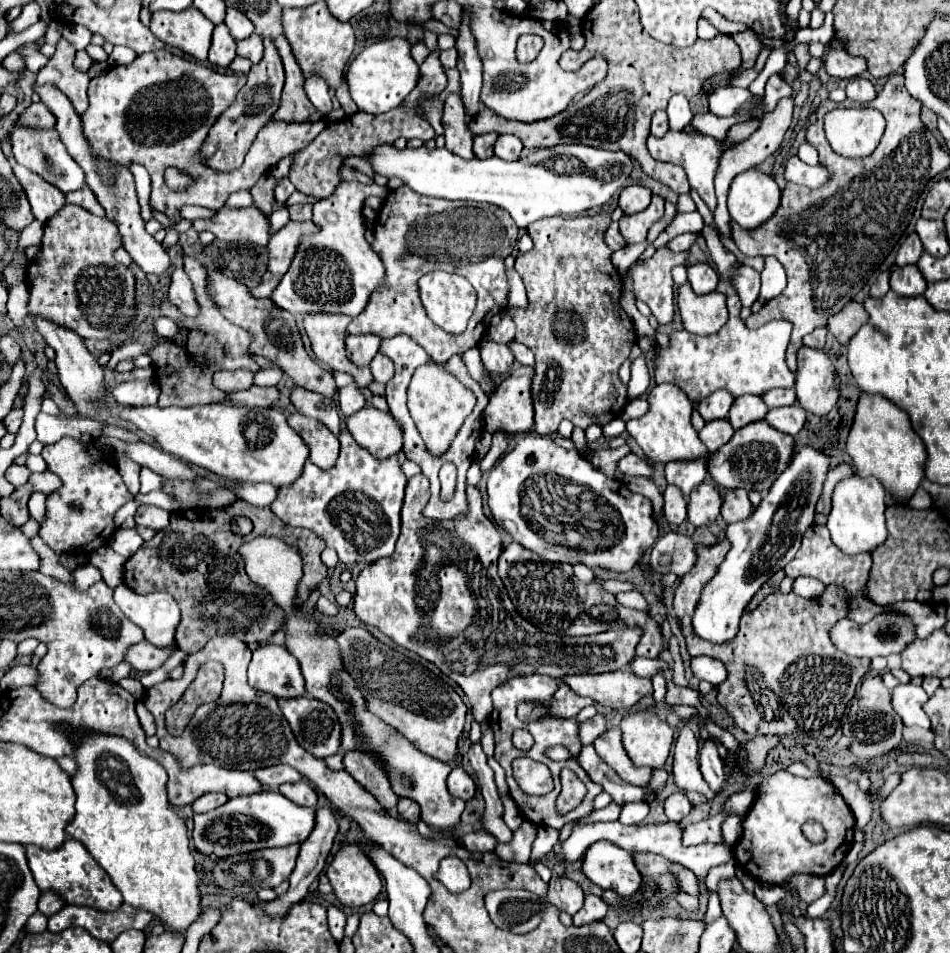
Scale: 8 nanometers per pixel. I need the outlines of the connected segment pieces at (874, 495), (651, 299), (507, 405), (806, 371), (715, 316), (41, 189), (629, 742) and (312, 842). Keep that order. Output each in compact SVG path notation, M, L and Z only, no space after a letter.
M851 475L843 479L833 491L833 509L827 521L833 543L847 555L873 551L873 547L883 543L887 535L885 509L885 487L877 483L875 477Z
M659 247L653 257L633 265L629 275L633 279L635 295L639 301L651 307L659 325L669 325L673 321L673 277L671 269L675 265L687 265L689 251L673 253L669 247Z
M519 365L511 371L495 393L489 397L489 405L483 411L483 429L495 433L505 429L507 433L525 433L533 427L533 397L531 381L535 369Z
M809 347L797 351L795 393L799 405L813 415L825 415L833 409L839 397L839 381L831 359L823 351Z
M687 283L677 291L677 305L685 329L697 335L717 333L727 321L725 295L719 291L709 295L695 295Z
M17 165L13 167L17 181L23 185L23 191L33 207L33 215L37 221L47 223L53 215L57 215L65 205L65 193L59 191L55 185L41 179L37 173Z
M635 711L621 721L623 745L629 759L637 765L659 769L665 765L671 745L673 729L655 713Z
M327 805L327 807L321 807L321 809L315 813L315 827L313 827L311 835L301 843L301 851L299 851L299 857L297 857L297 865L295 865L295 869L293 869L293 873L291 873L291 887L289 887L289 891L287 891L285 895L277 897L277 899L271 901L271 903L259 903L259 907L265 907L265 913L267 913L267 915L283 915L285 911L289 911L289 907L291 907L293 903L299 903L299 901L309 893L309 887L317 881L317 877L319 877L319 873L321 873L321 869L323 869L323 865L325 865L325 859L327 859L327 855L329 855L329 851L331 851L331 845L333 845L333 839L335 839L335 835L337 835L337 829L339 829L339 825L337 825L337 817L335 817L333 809L331 809L329 805Z

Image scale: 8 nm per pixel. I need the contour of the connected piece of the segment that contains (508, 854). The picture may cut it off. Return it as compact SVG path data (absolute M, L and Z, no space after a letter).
M525 819L523 824L513 832L511 842L498 843L495 849L496 855L508 863L528 863L537 831L538 826Z

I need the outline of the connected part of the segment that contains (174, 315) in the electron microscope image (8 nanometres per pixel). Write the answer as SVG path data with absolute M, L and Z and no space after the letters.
M183 253L183 269L189 275L193 289L195 289L195 299L199 305L199 315L197 317L187 317L175 307L169 299L163 299L159 309L165 317L173 319L177 323L177 333L169 339L159 341L153 345L147 355L153 359L153 371L155 371L155 381L161 387L159 395L159 407L191 407L191 405L203 405L203 403L221 403L225 399L225 393L219 391L213 385L213 373L217 369L249 369L249 371L259 371L261 367L253 361L249 353L249 343L251 343L251 333L229 323L213 305L205 291L207 283L207 271L205 267L195 259Z

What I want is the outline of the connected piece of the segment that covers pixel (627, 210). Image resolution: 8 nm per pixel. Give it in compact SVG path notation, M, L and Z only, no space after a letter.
M627 185L619 195L619 207L625 215L639 213L651 203L651 191L641 185Z

